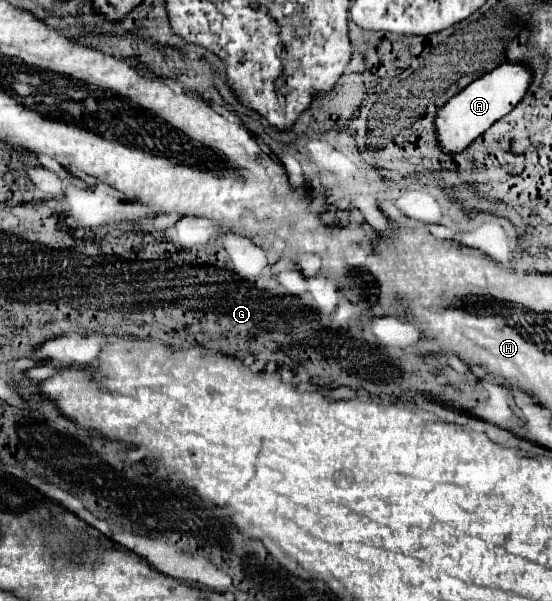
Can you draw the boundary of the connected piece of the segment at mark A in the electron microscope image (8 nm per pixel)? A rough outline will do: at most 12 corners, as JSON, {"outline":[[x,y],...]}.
{"outline":[[525,65],[475,79],[437,113],[447,153],[457,153],[525,95]]}

